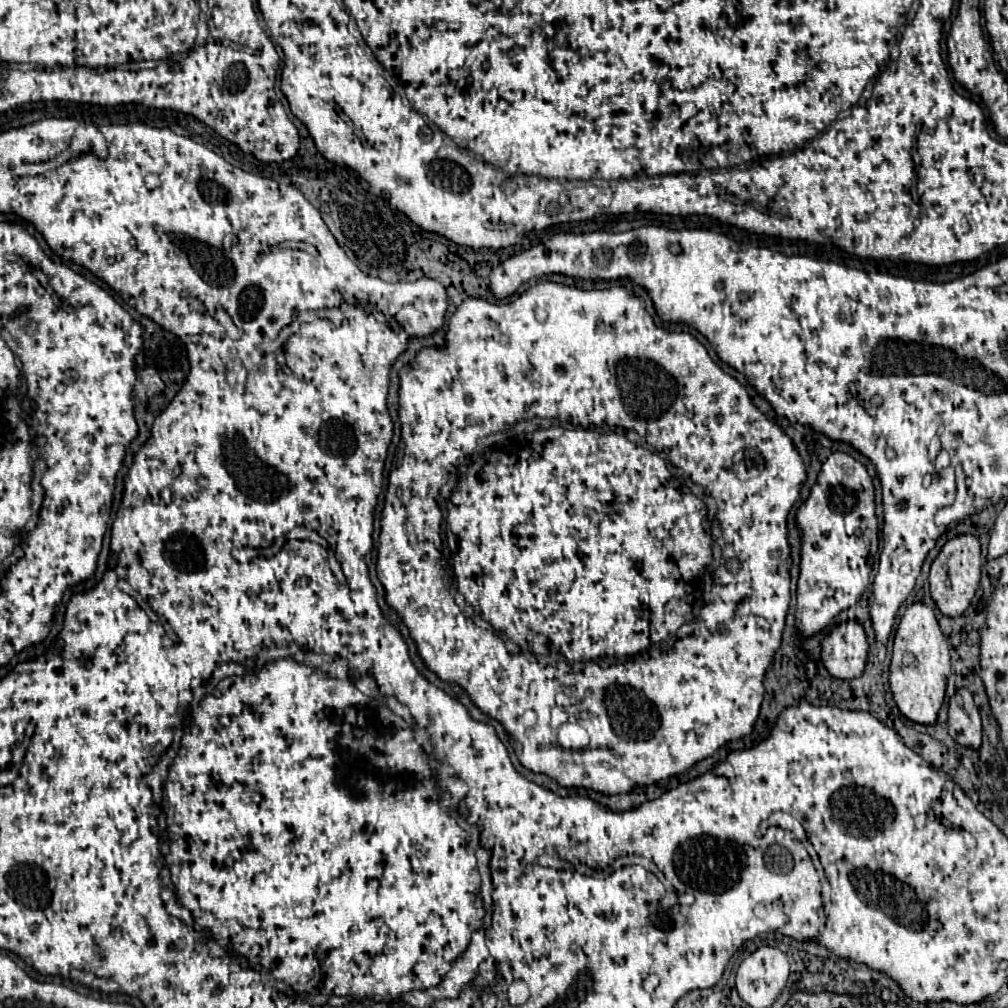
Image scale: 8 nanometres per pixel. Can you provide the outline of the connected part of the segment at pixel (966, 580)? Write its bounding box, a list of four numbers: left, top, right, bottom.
[928,534,982,618]

